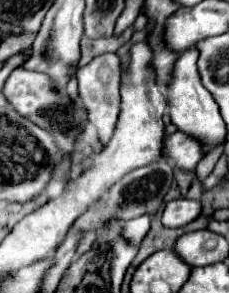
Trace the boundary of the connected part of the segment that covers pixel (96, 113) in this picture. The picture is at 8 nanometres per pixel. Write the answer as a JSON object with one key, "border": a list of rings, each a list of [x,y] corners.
{"border":[[[101,55],[97,59],[93,59],[89,65],[85,65],[83,69],[77,71],[77,79],[79,79],[79,99],[81,103],[87,107],[89,111],[89,119],[95,123],[97,131],[99,131],[99,139],[103,143],[103,147],[107,147],[109,139],[113,137],[115,125],[117,125],[117,117],[119,117],[119,87],[121,87],[121,71],[119,71],[119,57],[109,57],[109,55]]]}

